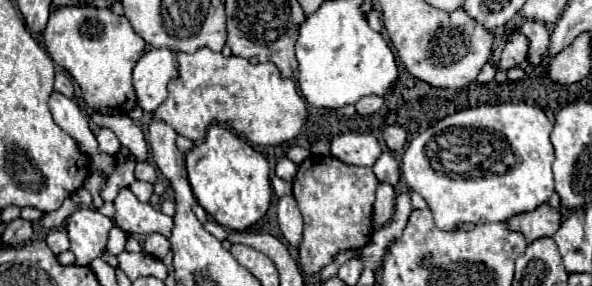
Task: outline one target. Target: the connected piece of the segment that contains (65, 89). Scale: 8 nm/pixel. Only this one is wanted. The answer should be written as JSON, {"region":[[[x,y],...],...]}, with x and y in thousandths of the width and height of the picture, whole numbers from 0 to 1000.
{"region":[[[98,245],[98,252],[95,252],[91,322],[101,322],[101,329],[108,329],[108,336],[115,336],[115,343],[122,343],[122,336],[125,336],[125,301],[122,301],[118,273],[115,273],[105,245]]]}

